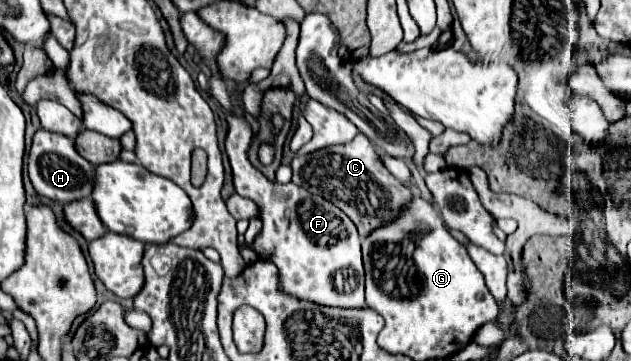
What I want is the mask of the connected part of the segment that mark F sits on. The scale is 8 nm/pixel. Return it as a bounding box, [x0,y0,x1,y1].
[224,114,364,308]

